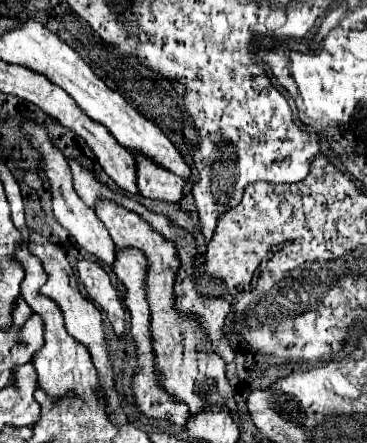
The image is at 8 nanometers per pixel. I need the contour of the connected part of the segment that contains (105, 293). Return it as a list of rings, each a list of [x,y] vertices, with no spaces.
[[[80,260],[78,276],[88,292],[88,298],[106,312],[110,324],[114,326],[114,332],[120,336],[124,330],[126,310],[122,306],[120,292],[112,282],[112,274],[94,260]]]

